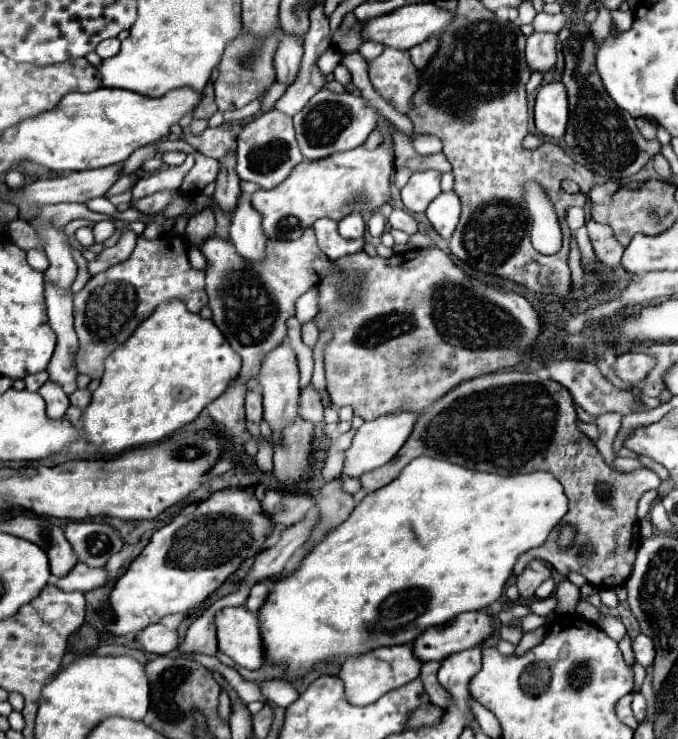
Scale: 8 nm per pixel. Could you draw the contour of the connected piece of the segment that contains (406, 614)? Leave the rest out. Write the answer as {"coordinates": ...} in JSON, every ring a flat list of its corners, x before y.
{"coordinates":[[418,457,418,459,410,461,390,485,366,495,358,503,358,507,354,507,350,517,342,525,338,525,338,529,328,533,326,539,322,543,318,543,302,559,300,567,292,575,288,575,284,581,274,583,266,605,258,611,266,657,270,659,270,663,290,661,290,663,286,663,288,677,298,679,304,673,312,671,312,667,316,663,322,663,328,659,344,659,348,655,360,655,360,653,366,653,368,649,376,649,376,647,384,647,384,645,404,645,404,643,414,641,426,627,448,623,450,619,454,619,456,615,460,615,464,611,478,611,482,607,488,607,502,595,502,589,504,589,506,581,510,579,518,557,534,547,544,545,550,531,560,523,560,519,566,515,566,511,568,511,568,499,562,493,562,485,550,473,542,473,542,471,530,473,530,475,480,473,480,471,466,469,466,467,454,465,454,463,446,463,446,461,440,461,434,457]]}

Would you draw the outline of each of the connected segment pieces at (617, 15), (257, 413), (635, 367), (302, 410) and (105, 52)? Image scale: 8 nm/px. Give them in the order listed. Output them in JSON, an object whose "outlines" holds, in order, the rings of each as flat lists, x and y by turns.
{"outlines":[[[612,11,612,19,616,21,616,25,618,25,618,29,620,31,626,31,630,25,632,25,632,11]],[[248,391,246,395,246,419,256,425,262,421,262,395,258,391]],[[624,353,620,355,616,361,614,361,614,371,616,375,624,381,624,383,630,383,630,385,636,385,640,383,648,371,654,367,654,359,650,355,644,355,644,353]],[[308,385,302,393,300,393,300,407,298,407,298,415,310,423,314,423,318,429,324,427,324,405,320,401,320,393,314,391,312,385]],[[106,39,106,41,102,41,102,43,96,47,96,53,98,53,102,59,106,59,106,57,114,57,114,55,118,53,118,49,120,49,120,39]]]}

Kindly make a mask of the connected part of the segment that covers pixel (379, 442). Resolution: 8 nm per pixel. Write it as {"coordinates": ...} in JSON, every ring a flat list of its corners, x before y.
{"coordinates":[[390,413,390,415,384,415,384,417,378,417,374,421,364,423,358,429,358,433,354,435,352,445,344,453,342,475,350,477,350,479,358,479,360,475,374,471,374,469,382,467,384,463,388,463,398,453,398,449,404,445,416,419,418,419,418,415,412,415,412,413]]}

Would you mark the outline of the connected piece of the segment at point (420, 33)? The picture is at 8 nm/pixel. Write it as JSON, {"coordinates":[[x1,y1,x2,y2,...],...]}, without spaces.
{"coordinates":[[420,3,420,5,404,5,388,15,372,17,364,21,362,27,362,37,372,43,380,43,384,47,394,47,394,49,410,49,418,43,422,43,426,37,440,33,440,29,446,29,446,25,452,21,452,13,446,9,436,7,434,3]]}

